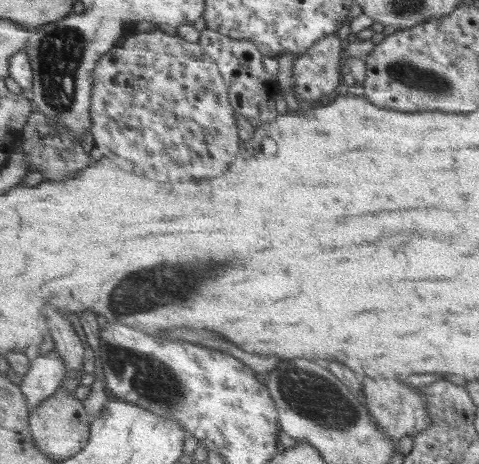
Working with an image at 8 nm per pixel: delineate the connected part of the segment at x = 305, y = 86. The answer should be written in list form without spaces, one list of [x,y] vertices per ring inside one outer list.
[[[334,34],[317,41],[293,63],[294,95],[298,103],[314,103],[340,83],[342,43]]]

